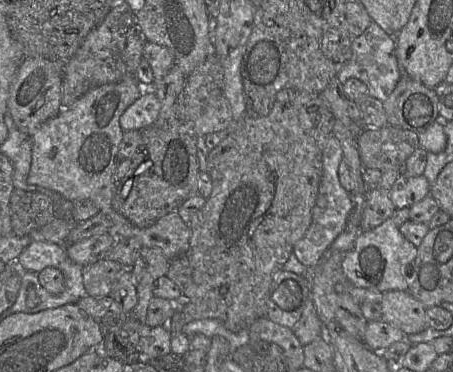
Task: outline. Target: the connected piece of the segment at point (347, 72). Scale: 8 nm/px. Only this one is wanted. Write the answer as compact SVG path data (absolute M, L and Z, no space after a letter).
M371 21L368 28L359 36L352 38L352 56L336 76L343 84L351 78L364 82L368 88L367 94L385 101L395 89L401 78L401 70L396 55L396 42L375 22Z

